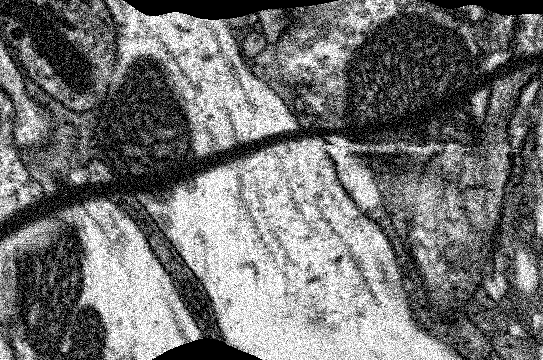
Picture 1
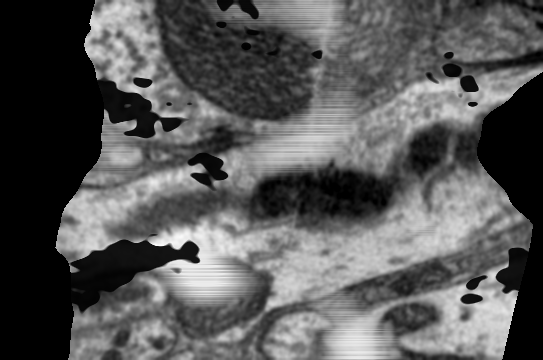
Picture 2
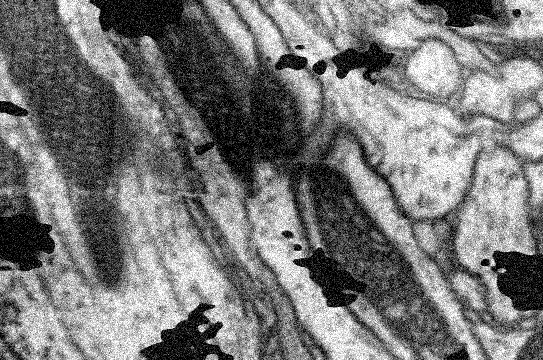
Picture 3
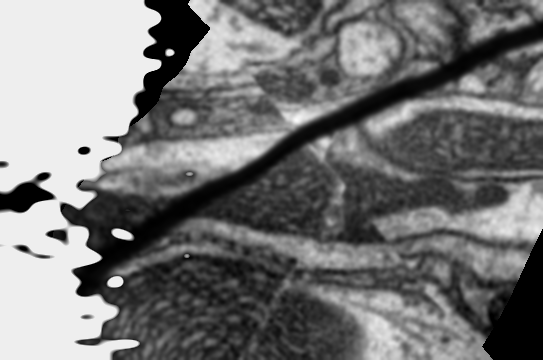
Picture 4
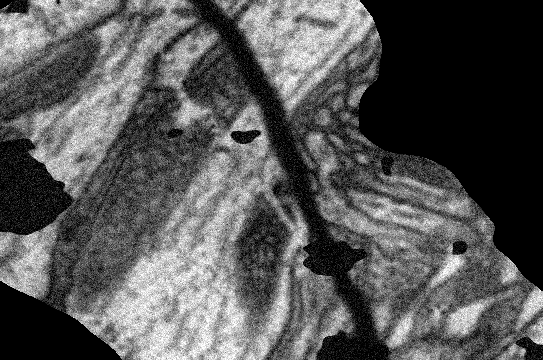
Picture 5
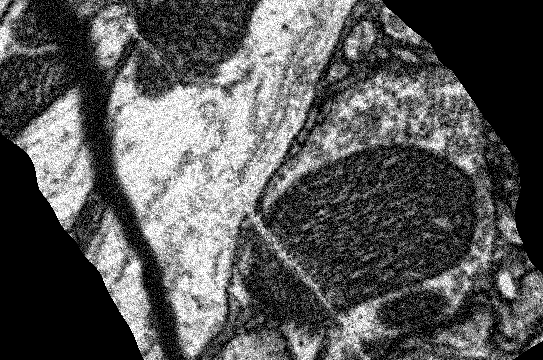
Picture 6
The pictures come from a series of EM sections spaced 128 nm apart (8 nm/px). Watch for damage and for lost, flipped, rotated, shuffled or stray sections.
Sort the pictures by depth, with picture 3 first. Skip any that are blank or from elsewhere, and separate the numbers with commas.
3, 4, 2, 6, 1, 5

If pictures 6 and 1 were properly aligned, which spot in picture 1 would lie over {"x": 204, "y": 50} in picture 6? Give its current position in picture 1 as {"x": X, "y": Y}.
{"x": 170, "y": 149}

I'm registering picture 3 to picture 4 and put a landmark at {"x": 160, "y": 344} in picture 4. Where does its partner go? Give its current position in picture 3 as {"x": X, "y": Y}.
{"x": 64, "y": 120}

